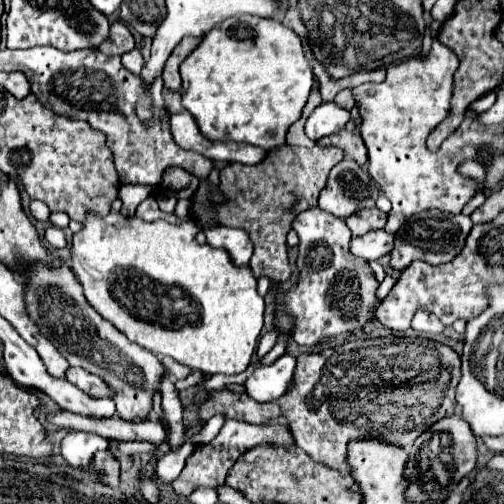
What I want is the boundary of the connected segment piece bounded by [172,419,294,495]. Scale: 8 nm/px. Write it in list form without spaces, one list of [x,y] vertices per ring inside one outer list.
[[[228,419],[224,423],[224,427],[220,429],[220,433],[206,445],[198,445],[194,449],[194,453],[186,459],[186,471],[180,473],[180,477],[172,483],[176,495],[188,495],[188,491],[194,491],[196,487],[220,487],[220,483],[224,483],[228,469],[236,463],[236,459],[260,445],[260,443],[272,443],[276,447],[290,447],[294,445],[294,439],[290,435],[290,431],[282,425],[252,425],[252,423],[244,423],[244,421],[232,421]]]

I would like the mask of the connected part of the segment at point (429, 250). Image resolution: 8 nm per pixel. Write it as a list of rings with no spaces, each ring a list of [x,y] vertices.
[[[422,213],[422,215],[414,215],[412,219],[408,219],[408,223],[404,223],[404,227],[400,227],[396,241],[394,241],[394,249],[392,249],[392,261],[390,265],[394,269],[404,269],[408,267],[414,259],[432,263],[432,265],[440,265],[450,261],[452,257],[456,257],[462,247],[464,241],[472,229],[472,219],[458,213],[458,215],[446,215],[446,213]]]

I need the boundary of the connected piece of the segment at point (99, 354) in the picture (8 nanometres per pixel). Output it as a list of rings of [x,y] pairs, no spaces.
[[[36,261],[26,265],[24,275],[28,275],[28,279],[24,279],[26,313],[40,329],[40,335],[48,339],[72,367],[82,367],[104,379],[104,383],[112,389],[112,401],[116,403],[120,419],[150,419],[152,399],[160,393],[160,383],[166,375],[160,359],[148,349],[128,341],[124,333],[120,333],[84,299],[82,287],[68,265],[48,265]]]

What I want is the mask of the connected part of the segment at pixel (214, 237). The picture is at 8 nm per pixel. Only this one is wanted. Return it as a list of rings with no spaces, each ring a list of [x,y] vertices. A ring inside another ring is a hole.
[[[216,225],[216,227],[210,227],[210,229],[204,229],[204,233],[206,233],[206,239],[208,239],[208,245],[226,249],[234,265],[244,267],[244,265],[250,263],[252,243],[250,243],[244,229],[230,229],[230,227]]]

